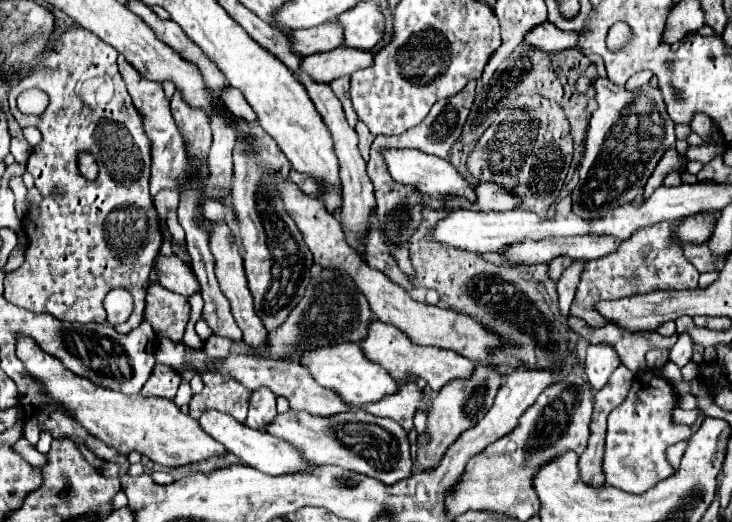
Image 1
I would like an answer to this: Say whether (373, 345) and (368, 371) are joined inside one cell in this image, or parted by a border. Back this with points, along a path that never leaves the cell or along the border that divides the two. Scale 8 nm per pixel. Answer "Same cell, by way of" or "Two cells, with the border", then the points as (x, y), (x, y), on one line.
Two cells, with the border (359, 343), (360, 348), (369, 358), (369, 361), (383, 366), (392, 375), (394, 380), (401, 383)

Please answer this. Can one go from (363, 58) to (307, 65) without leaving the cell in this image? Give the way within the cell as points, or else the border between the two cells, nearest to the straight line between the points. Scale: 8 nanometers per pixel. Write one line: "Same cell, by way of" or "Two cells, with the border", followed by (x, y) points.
Same cell, by way of (351, 63)

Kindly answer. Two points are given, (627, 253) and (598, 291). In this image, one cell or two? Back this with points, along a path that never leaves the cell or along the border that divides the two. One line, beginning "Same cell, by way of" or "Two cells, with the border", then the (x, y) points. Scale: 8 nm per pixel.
Same cell, by way of (606, 265)

